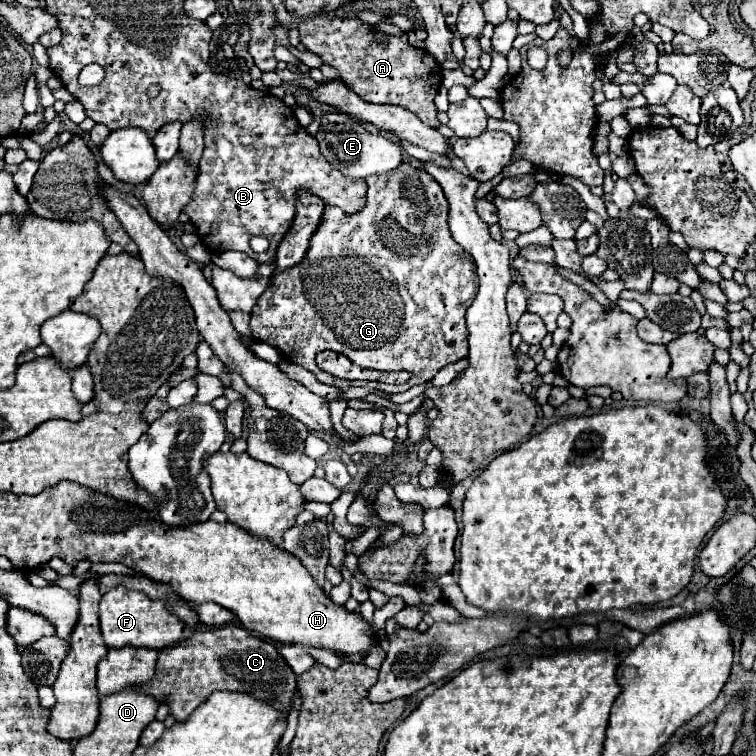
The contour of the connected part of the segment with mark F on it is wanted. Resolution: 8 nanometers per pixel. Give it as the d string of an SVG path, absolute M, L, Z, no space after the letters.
M122 586L112 588L100 600L100 632L108 648L148 648L148 650L162 650L182 640L184 624L176 614L164 610L160 602L152 602L148 596L126 590Z

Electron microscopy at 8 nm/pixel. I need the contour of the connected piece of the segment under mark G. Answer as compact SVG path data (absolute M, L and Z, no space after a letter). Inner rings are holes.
M402 164L388 174L366 178L366 182L368 182L368 196L366 196L366 206L360 212L344 214L342 210L336 210L332 206L324 208L324 222L320 222L320 230L316 230L316 234L312 236L312 246L308 250L308 254L304 256L304 262L300 262L300 266L294 266L294 270L284 270L284 274L276 272L276 278L272 278L272 286L268 286L268 290L260 296L256 310L252 310L250 328L252 328L256 340L278 348L282 352L282 356L286 356L290 362L296 362L296 364L304 366L306 370L314 372L314 376L324 384L336 384L338 380L332 378L332 374L328 374L316 366L316 354L322 350L342 352L344 356L348 356L354 364L358 364L362 368L412 372L412 382L404 382L400 386L380 388L388 394L394 394L394 392L404 392L404 390L408 390L420 382L432 380L436 376L436 372L442 370L446 364L468 356L468 330L466 330L466 318L464 316L466 316L468 304L476 296L476 270L474 270L472 256L464 254L464 250L460 250L460 246L456 246L454 238L450 236L446 196L442 192L440 184L428 172L414 168L410 164Z

